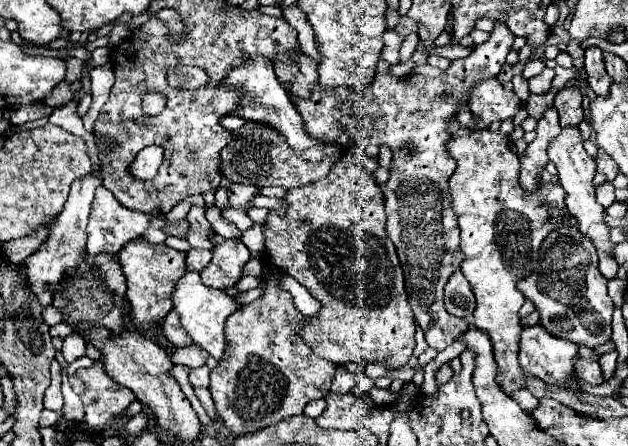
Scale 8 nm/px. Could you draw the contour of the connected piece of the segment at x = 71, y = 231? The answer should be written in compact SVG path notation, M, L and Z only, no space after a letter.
M91 172L83 180L77 180L71 186L65 208L63 208L61 216L57 218L57 224L51 228L47 242L19 264L27 286L31 286L31 290L35 290L35 296L39 298L43 308L47 308L53 302L53 294L59 288L59 282L65 276L65 272L75 270L75 266L79 264L79 260L83 258L83 254L86 252L87 218L89 218L91 204L93 204L93 194L95 194L95 188L99 186L99 182L101 180Z

